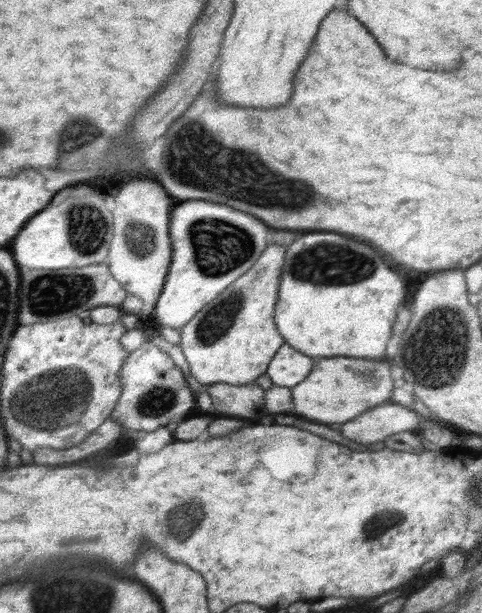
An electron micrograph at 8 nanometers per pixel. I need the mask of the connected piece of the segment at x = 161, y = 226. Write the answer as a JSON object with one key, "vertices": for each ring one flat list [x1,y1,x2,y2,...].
{"vertices":[[135,178,123,182,118,189,113,209,114,235,112,236,106,262,109,270,128,292,143,302,143,319,153,316,153,308,161,294,173,256,169,238,171,206,173,200,156,180]]}

